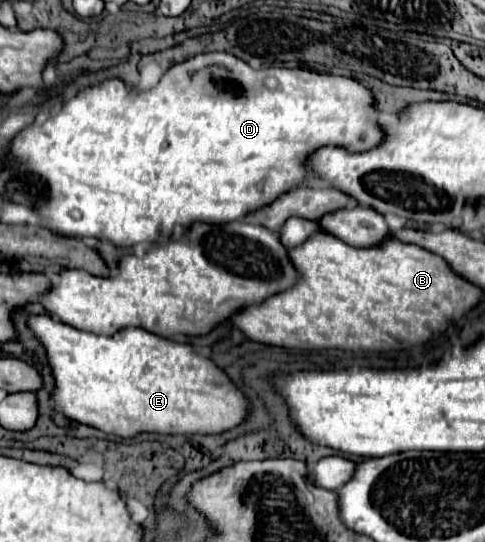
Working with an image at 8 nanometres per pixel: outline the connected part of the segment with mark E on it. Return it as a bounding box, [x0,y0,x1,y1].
[28,314,246,438]

